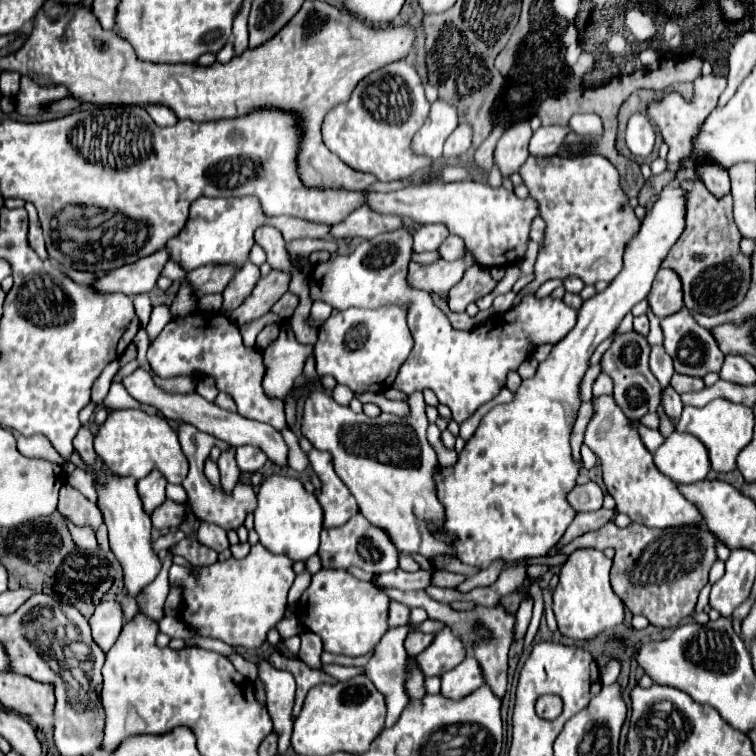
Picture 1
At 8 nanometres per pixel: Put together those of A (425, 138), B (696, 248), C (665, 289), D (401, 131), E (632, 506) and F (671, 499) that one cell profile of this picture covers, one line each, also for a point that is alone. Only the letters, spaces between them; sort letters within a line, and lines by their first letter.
A
B
C
D
E F

